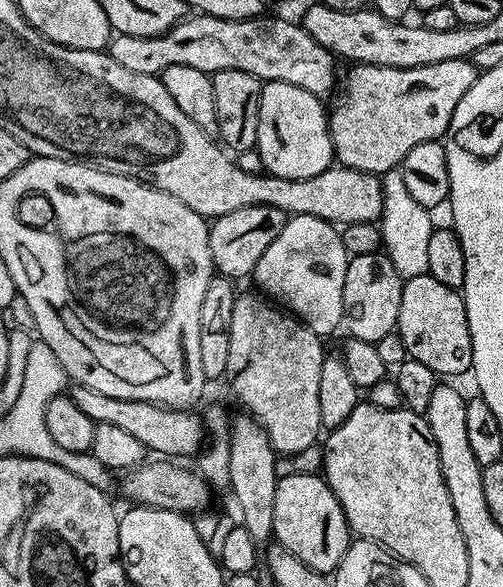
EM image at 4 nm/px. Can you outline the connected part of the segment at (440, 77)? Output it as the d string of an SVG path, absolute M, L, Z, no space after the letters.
M466 58L418 68L352 64L347 69L342 89L334 98L336 107L328 114L332 153L339 165L377 176L397 169L410 148L437 141L436 130L447 131L458 100L474 88L478 77L476 65Z

